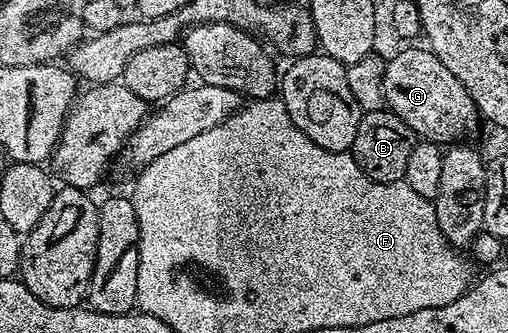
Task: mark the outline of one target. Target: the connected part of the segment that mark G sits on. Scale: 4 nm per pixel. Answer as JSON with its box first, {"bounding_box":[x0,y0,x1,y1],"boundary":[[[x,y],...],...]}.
{"bounding_box":[384,47,478,147],"boundary":[[[404,47],[401,53],[396,53],[391,58],[387,58],[384,66],[384,99],[387,108],[410,127],[417,138],[425,141],[432,141],[441,147],[451,146],[453,143],[460,143],[465,140],[467,133],[472,133],[476,129],[478,114],[474,99],[470,99],[470,91],[454,79],[454,74],[442,64],[442,59],[438,59],[427,47],[412,49],[416,47]]]}

